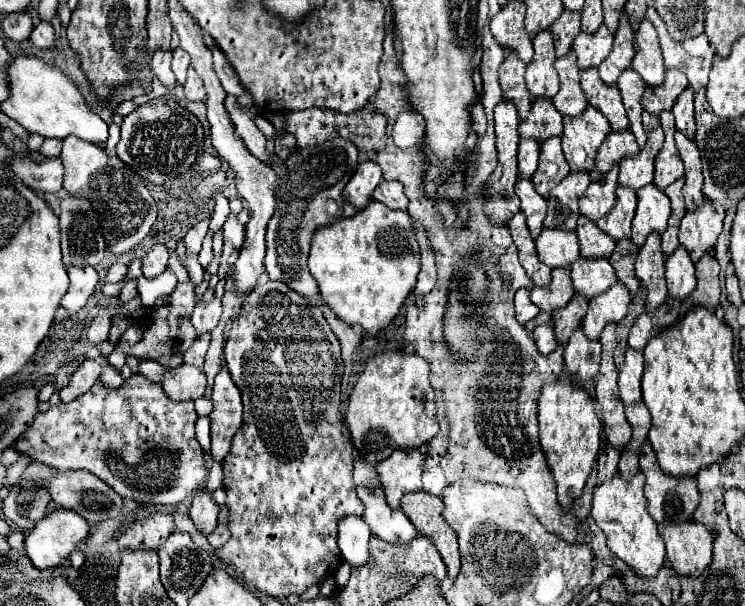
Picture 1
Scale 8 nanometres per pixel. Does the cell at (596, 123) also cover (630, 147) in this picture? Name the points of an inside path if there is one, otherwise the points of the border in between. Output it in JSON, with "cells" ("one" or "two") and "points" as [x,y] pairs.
{"cells":"two","points":[[589,172],[594,168],[596,153],[598,152],[600,145],[604,142],[604,139],[608,136],[608,133],[610,133],[611,130]]}

